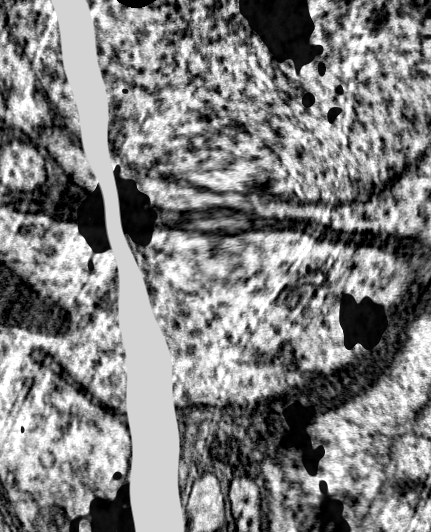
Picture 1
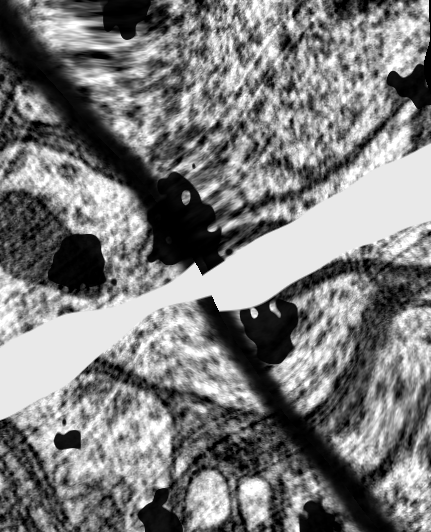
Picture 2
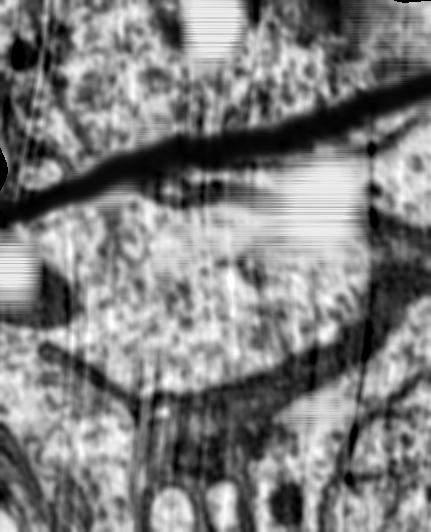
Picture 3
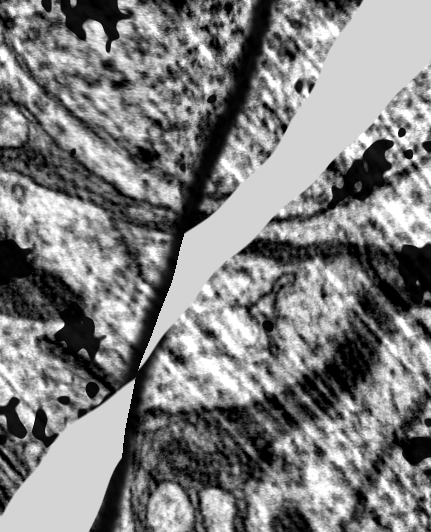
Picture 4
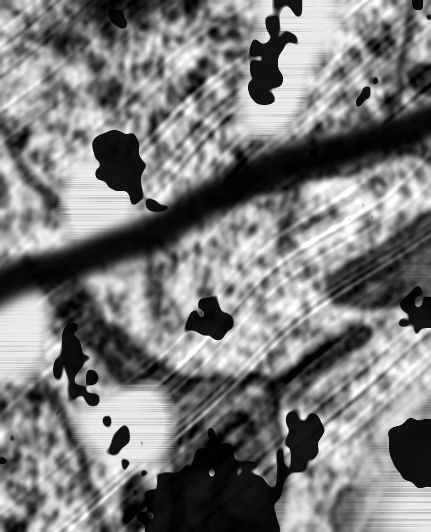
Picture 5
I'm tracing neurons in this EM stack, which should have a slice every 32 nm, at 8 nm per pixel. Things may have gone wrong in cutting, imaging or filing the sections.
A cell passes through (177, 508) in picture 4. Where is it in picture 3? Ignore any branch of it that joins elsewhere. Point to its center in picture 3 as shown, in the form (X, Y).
(171, 516)

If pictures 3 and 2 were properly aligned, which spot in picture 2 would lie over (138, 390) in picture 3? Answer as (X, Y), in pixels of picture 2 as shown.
(165, 380)

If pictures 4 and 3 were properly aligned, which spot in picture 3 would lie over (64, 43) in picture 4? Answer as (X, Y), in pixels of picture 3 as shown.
(109, 100)

